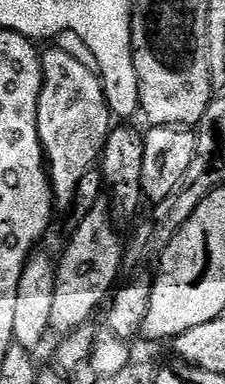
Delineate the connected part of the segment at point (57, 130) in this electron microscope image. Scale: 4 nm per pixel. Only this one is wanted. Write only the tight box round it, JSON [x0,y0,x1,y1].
[36,48,112,207]

